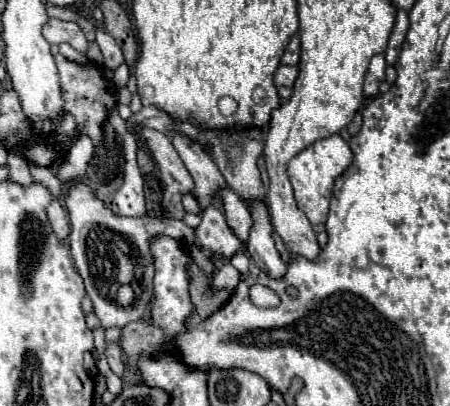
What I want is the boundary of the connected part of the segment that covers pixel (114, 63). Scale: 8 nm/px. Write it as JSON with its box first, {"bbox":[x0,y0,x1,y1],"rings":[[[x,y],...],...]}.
{"bbox":[95,29,123,69],"rings":[[[97,29],[95,33],[96,42],[101,47],[103,54],[103,63],[117,69],[123,63],[123,51],[121,47],[115,43],[115,39],[111,35],[107,35],[103,29]]]}

